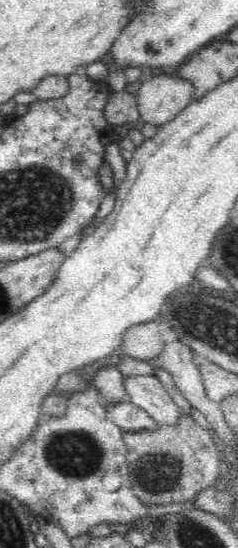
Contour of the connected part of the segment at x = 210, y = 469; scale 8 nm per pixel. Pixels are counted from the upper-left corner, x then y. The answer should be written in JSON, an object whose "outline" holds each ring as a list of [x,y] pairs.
{"outline":[[[181,410],[178,415],[176,424],[165,425],[158,424],[158,428],[154,430],[147,430],[143,428],[137,431],[123,431],[124,444],[128,449],[127,461],[131,461],[135,465],[137,459],[141,459],[143,455],[165,455],[165,453],[171,453],[175,455],[177,459],[181,459],[181,467],[183,467],[183,473],[187,473],[187,477],[179,479],[179,487],[173,489],[171,493],[149,493],[145,489],[141,489],[137,483],[135,483],[135,477],[133,477],[134,494],[142,502],[151,502],[156,505],[167,505],[172,502],[181,502],[185,500],[194,499],[194,495],[203,491],[209,486],[213,486],[221,477],[221,450],[219,444],[212,436],[210,432],[205,430],[191,414],[185,413]]]}

